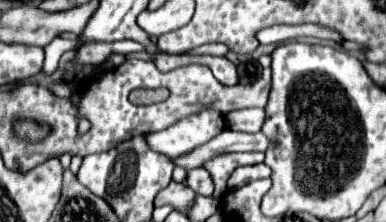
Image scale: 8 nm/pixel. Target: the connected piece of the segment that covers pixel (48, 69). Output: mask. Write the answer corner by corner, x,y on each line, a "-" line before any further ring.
55,37
47,47
45,47
45,65
43,65
43,73
53,73
57,69
57,63
61,59
61,55
71,49
71,41

